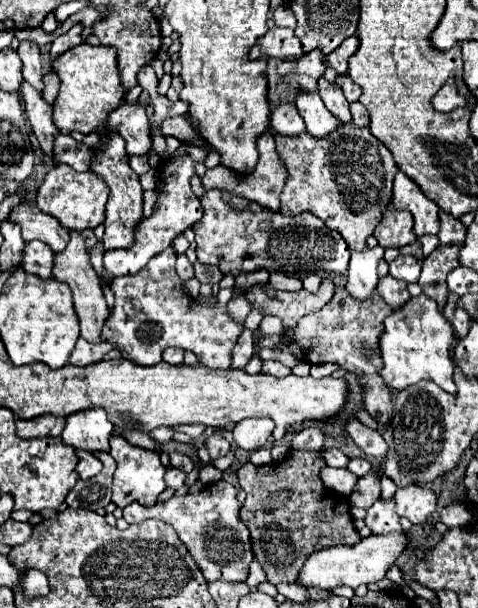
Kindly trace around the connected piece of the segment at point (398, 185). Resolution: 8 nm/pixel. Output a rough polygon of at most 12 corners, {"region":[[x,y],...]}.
{"region":[[402,172],[394,208],[414,216],[414,234],[438,234],[438,206]]}

